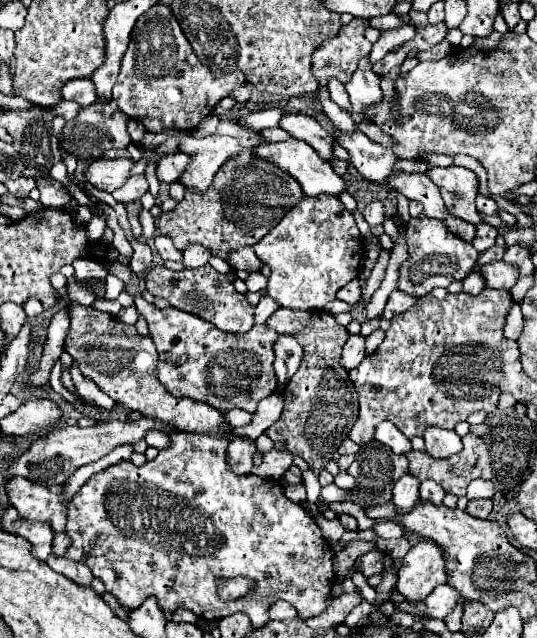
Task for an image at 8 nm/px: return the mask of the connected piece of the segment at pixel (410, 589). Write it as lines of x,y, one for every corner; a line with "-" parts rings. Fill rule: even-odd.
436,541
416,543
398,571
396,589
406,597
406,601
426,599
438,585
448,581
446,557
442,547

